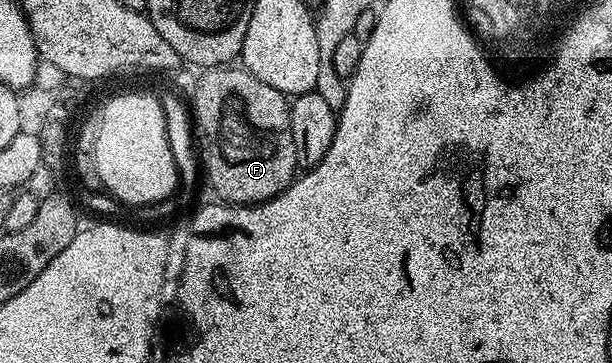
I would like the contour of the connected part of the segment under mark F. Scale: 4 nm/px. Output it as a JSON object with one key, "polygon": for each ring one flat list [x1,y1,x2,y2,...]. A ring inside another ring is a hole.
{"polygon":[[242,66,208,68,202,73,195,88,193,120,203,131,201,140,201,168,220,201,228,204,260,204,281,194,297,175,297,150,293,150,291,105,282,92,265,86,261,78]]}

